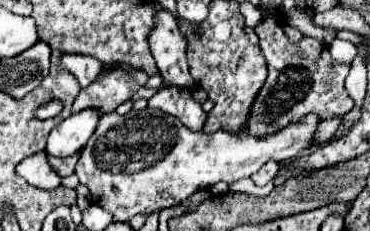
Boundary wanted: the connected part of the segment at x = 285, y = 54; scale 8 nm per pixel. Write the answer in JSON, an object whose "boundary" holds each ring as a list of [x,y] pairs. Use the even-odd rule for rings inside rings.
{"boundary":[[[267,16],[253,28],[259,36],[263,56],[269,62],[269,76],[253,104],[253,118],[249,118],[249,126],[245,128],[247,134],[273,134],[307,112],[331,118],[343,116],[353,108],[353,100],[345,90],[349,66],[335,64],[329,50],[317,38],[303,36],[299,42],[291,42],[283,30],[285,24],[279,16]],[[265,106],[269,106],[269,110],[265,110]]]}

